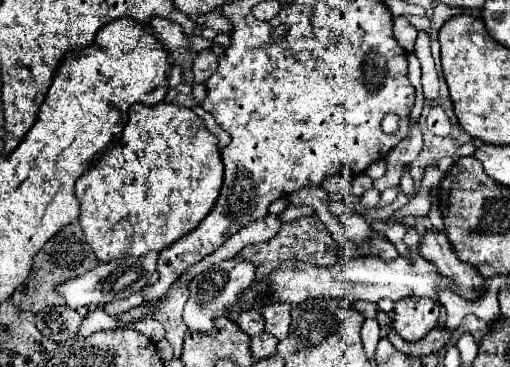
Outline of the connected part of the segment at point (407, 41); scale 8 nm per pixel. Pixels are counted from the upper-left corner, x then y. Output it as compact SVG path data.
M395 17L393 19L393 31L395 31L395 39L401 43L401 47L411 53L415 47L415 39L417 39L417 29L407 21L407 17Z

